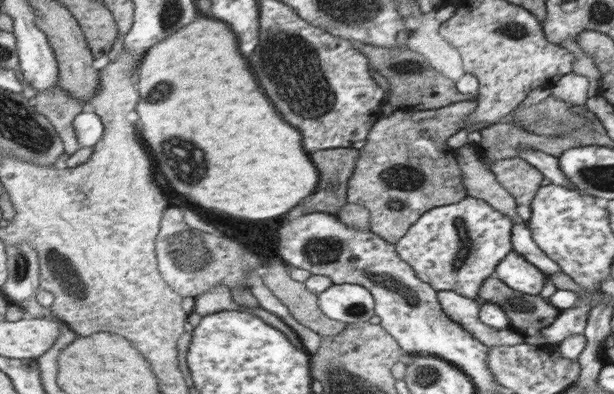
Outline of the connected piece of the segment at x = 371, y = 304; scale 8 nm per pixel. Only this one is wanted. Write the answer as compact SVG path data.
M333 284L317 297L319 309L342 324L368 322L375 315L375 299L360 285Z

